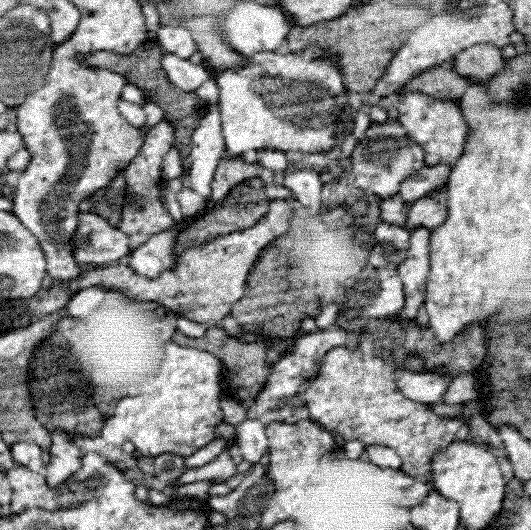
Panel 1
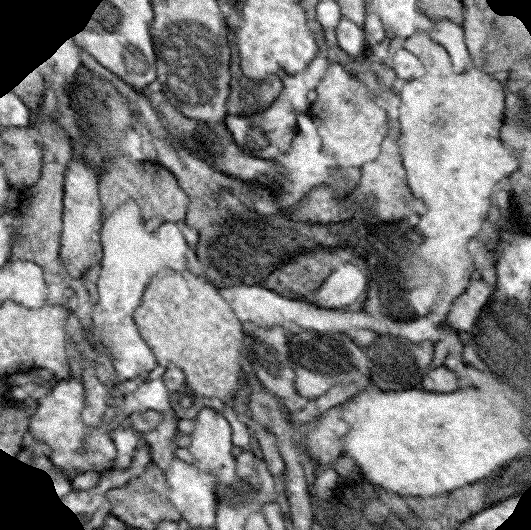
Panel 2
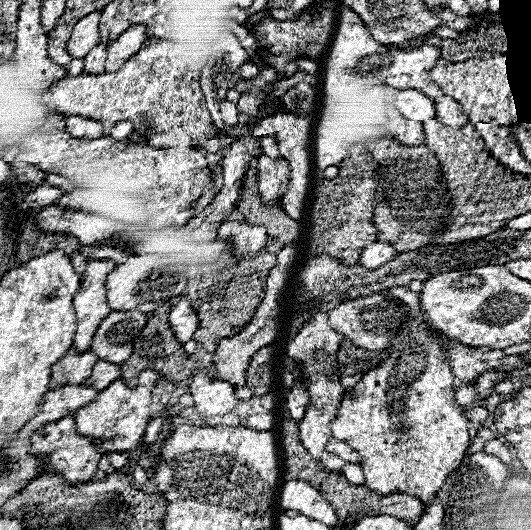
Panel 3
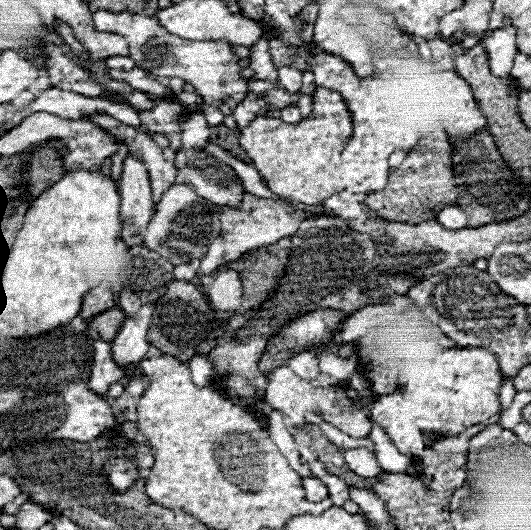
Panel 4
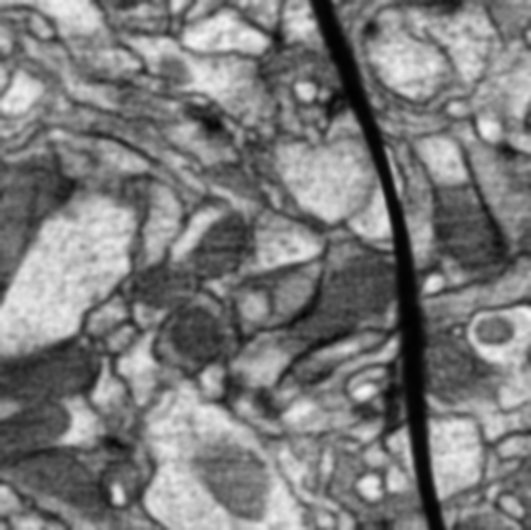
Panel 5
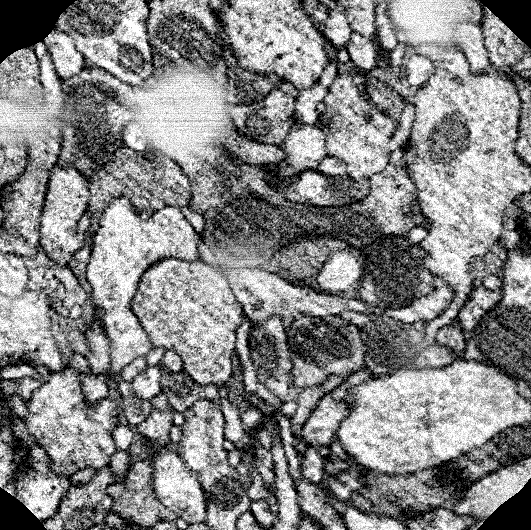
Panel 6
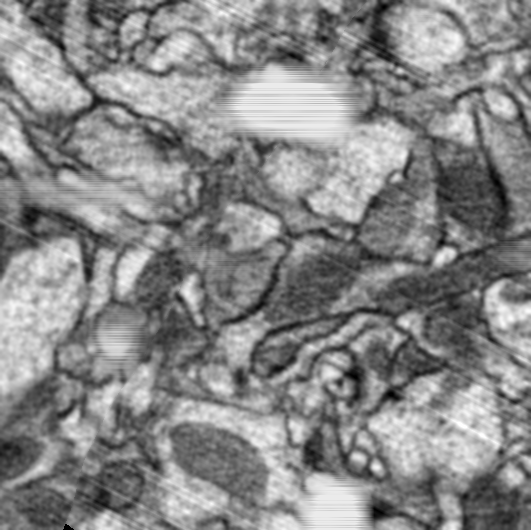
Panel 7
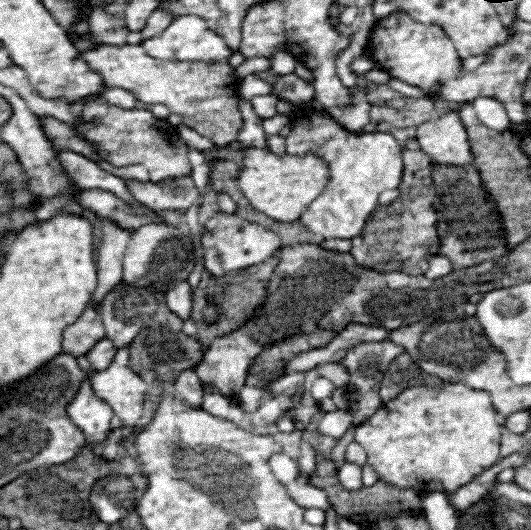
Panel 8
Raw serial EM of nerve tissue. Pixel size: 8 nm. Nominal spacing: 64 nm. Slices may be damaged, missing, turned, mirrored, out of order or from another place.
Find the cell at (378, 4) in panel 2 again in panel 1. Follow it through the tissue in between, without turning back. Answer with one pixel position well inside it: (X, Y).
(251, 28)

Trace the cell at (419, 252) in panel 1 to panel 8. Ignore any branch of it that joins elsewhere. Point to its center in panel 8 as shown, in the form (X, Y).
(114, 240)

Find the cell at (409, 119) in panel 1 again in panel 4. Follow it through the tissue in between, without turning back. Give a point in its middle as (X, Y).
(105, 373)

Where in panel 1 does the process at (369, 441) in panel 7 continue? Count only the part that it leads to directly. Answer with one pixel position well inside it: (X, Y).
(132, 113)

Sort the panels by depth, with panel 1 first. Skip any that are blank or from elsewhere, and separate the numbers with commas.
1, 3, 7, 8, 5, 4, 6, 2

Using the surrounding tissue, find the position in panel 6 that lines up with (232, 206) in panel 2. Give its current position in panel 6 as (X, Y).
(237, 188)

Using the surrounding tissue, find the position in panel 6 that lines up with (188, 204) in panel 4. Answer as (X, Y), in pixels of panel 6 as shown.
(307, 360)

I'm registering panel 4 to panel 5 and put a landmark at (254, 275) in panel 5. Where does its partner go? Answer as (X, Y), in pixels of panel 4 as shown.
(223, 259)

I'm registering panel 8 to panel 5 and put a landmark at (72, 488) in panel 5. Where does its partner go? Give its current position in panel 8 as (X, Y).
(59, 507)

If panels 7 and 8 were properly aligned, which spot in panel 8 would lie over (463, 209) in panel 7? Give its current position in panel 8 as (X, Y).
(456, 223)

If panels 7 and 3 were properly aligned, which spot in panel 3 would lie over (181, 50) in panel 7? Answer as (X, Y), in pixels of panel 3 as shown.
(134, 40)

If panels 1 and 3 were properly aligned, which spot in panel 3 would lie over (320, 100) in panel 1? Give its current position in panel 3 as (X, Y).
(198, 482)

